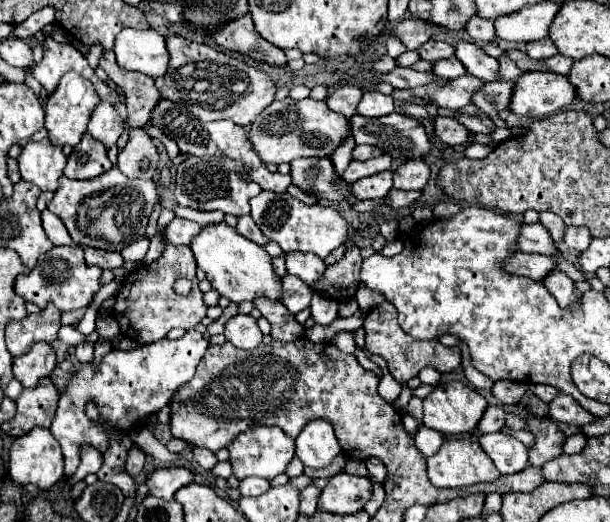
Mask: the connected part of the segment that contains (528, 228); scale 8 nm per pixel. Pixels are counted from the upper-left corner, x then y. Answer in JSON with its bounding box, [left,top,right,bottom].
[517,224,559,254]

